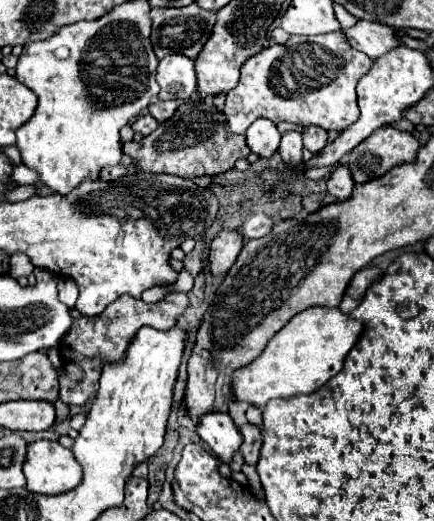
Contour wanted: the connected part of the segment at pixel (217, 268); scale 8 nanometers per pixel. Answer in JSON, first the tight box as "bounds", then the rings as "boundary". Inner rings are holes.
{"bounds":[209,231,243,277],"boundary":[[[219,231],[211,243],[211,253],[209,253],[211,275],[217,277],[227,273],[235,263],[241,247],[243,247],[243,237],[237,231]]]}

